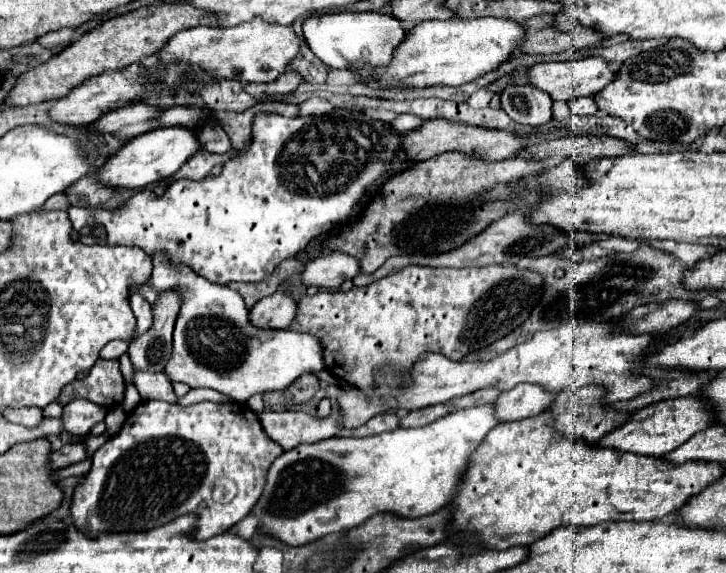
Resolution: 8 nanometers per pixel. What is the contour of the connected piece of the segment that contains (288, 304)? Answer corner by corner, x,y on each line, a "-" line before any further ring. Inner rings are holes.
277,291
255,303
249,311
249,321
259,329
287,329
295,319
295,313
297,303
289,295

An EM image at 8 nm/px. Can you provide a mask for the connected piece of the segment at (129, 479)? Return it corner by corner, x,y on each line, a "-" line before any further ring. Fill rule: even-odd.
141,401
125,419
121,431
101,445
89,473
75,485
71,499
73,525
89,537
101,533
149,531
161,527
181,515
197,515
197,525
191,539
203,541
221,535
249,515
251,507
261,497
265,475
271,463
283,453
281,445
271,441
263,431
257,415
241,403
211,403
203,401
191,407
181,407
165,401

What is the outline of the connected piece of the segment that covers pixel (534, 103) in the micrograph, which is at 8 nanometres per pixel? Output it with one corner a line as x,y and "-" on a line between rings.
511,85
501,93
503,111
521,125
539,127
551,121
551,97
531,85

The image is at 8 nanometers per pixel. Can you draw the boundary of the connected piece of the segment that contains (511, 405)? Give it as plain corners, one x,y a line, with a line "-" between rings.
521,383
517,387
513,387
511,391
501,393
493,407
495,407
495,417
501,423
507,421
521,421
525,417
533,417
543,413
549,403
555,399
557,393
549,393
543,387
537,385
529,385
529,383

